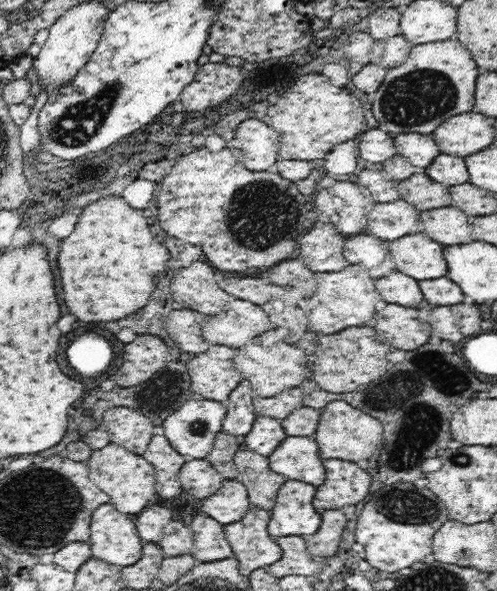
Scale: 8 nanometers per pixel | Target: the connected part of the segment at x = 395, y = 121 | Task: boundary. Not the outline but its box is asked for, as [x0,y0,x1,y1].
[371,38,479,135]

